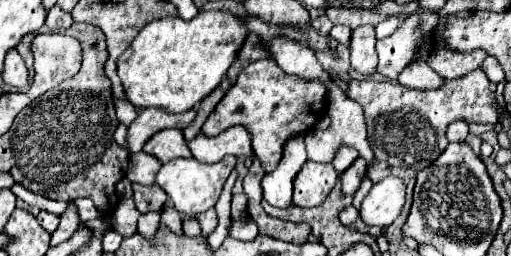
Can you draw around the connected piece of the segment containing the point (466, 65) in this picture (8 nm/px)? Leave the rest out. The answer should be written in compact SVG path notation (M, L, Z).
M438 42L434 52L432 52L432 56L430 56L430 66L434 68L434 72L444 76L446 80L452 80L452 78L460 78L460 76L476 70L486 56L488 54L484 50L454 52L454 50L444 48Z

